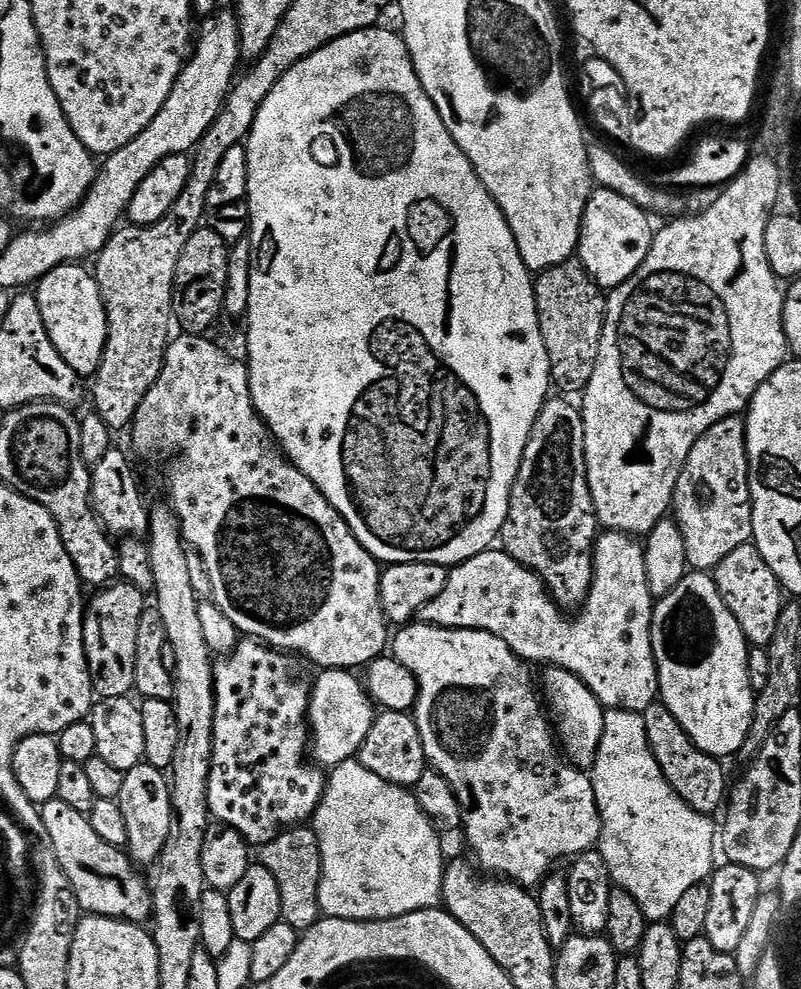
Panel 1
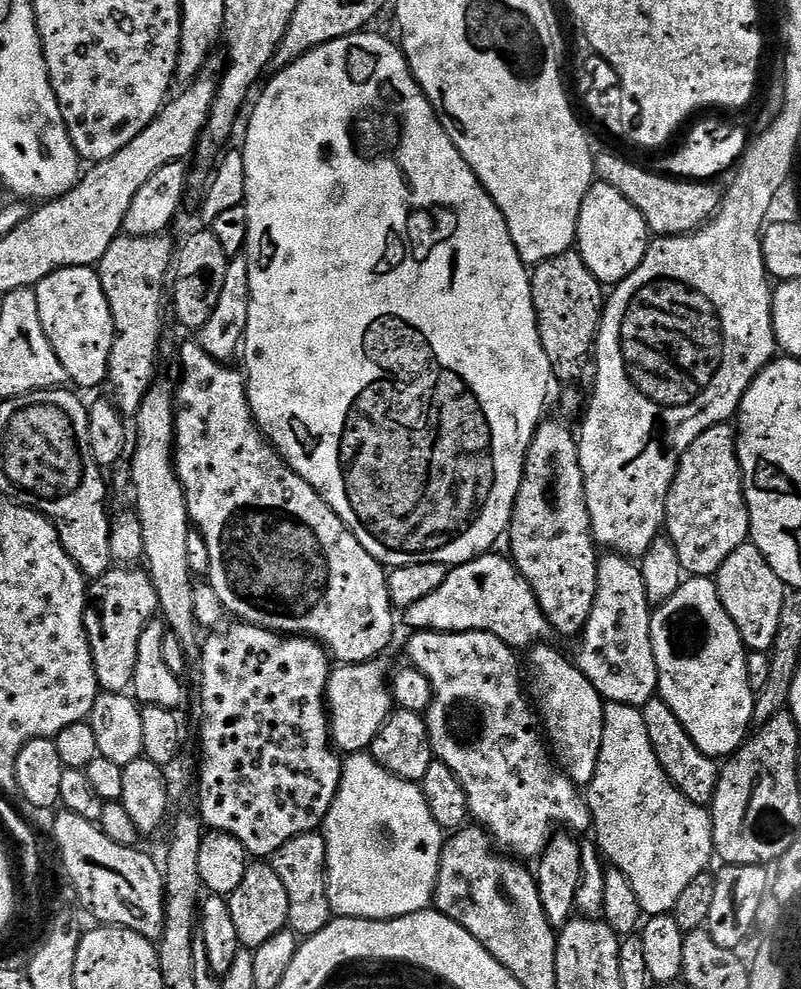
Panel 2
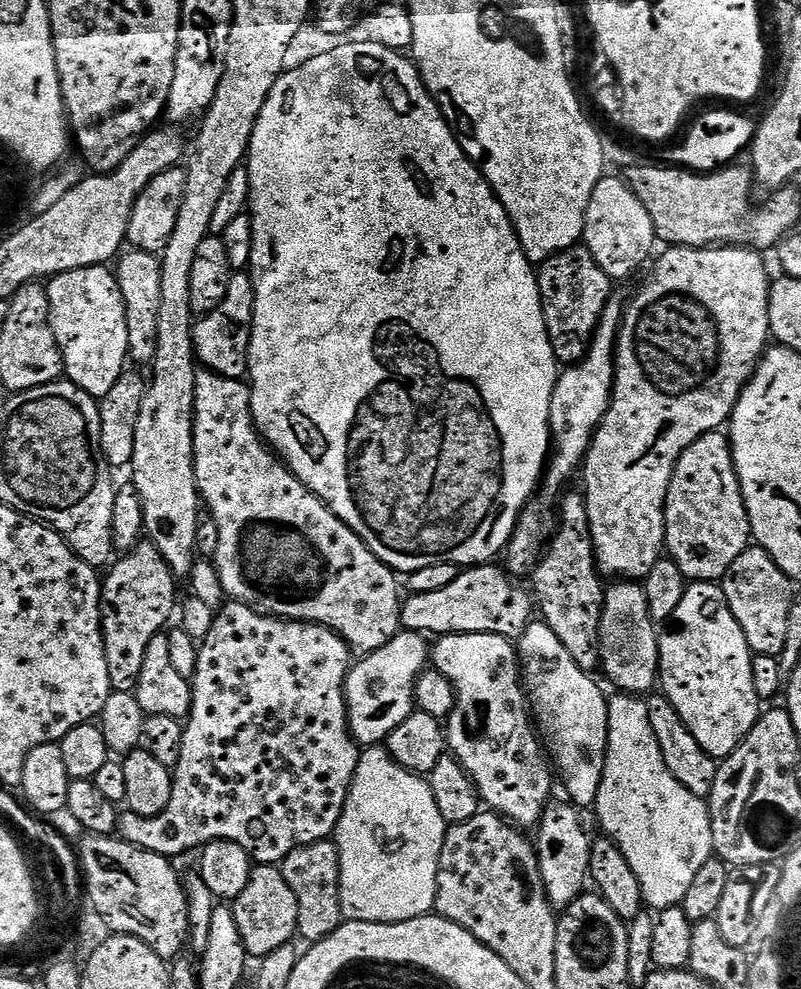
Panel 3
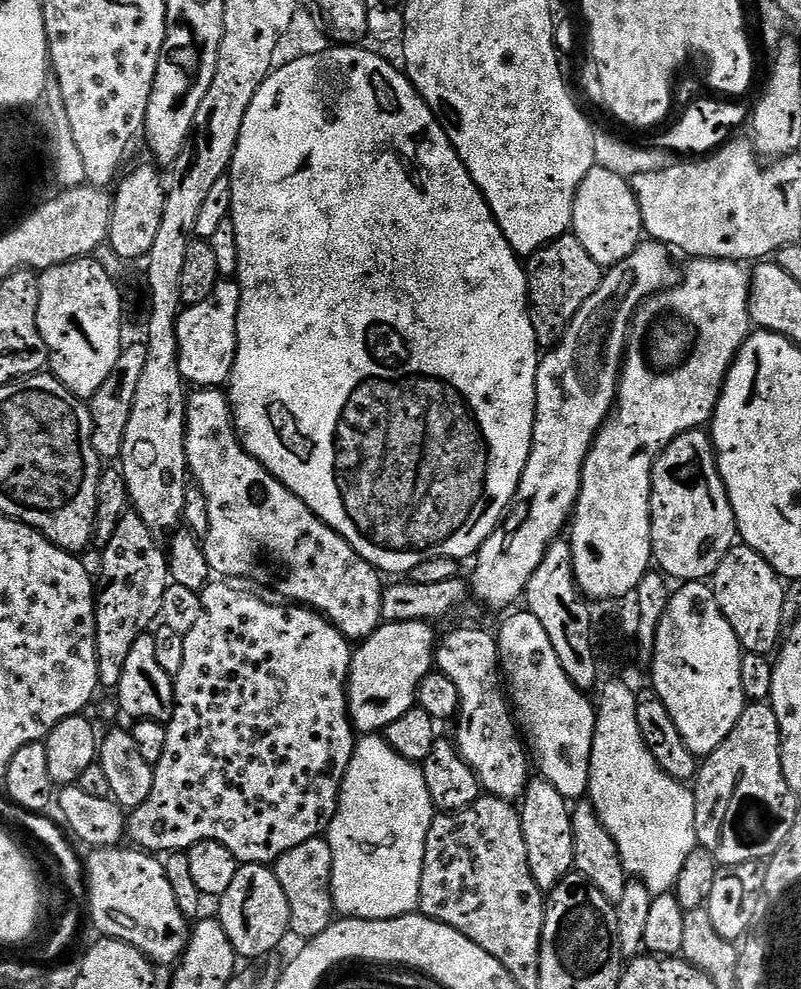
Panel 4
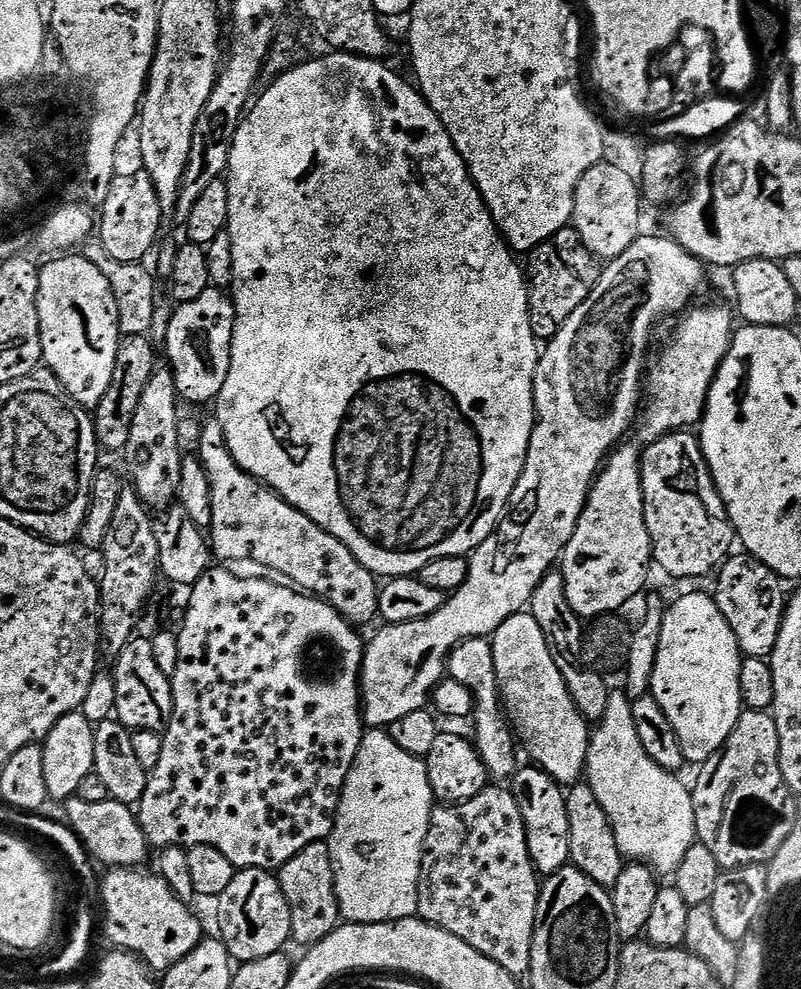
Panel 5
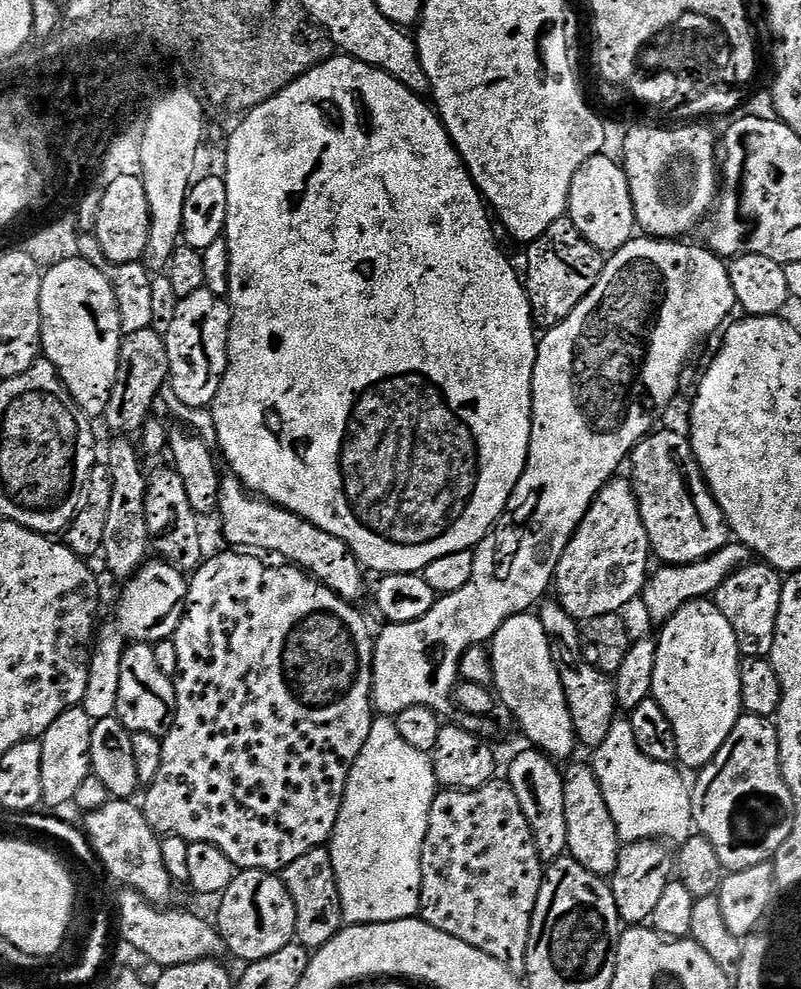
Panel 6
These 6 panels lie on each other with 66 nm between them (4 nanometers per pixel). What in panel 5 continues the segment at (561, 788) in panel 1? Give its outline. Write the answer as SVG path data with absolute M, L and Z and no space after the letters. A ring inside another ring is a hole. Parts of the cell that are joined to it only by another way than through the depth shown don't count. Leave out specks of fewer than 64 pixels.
M491 639L462 641L448 659L447 671L450 673L451 679L462 682L475 696L476 736L474 735L474 743L477 750L480 751L480 757L484 759L485 766L488 767L489 773L495 779L496 776L500 779L497 781L504 782L508 775L509 779L517 771L516 744L518 745L518 740L506 719L505 709L502 707L502 697L496 682L496 666Z

